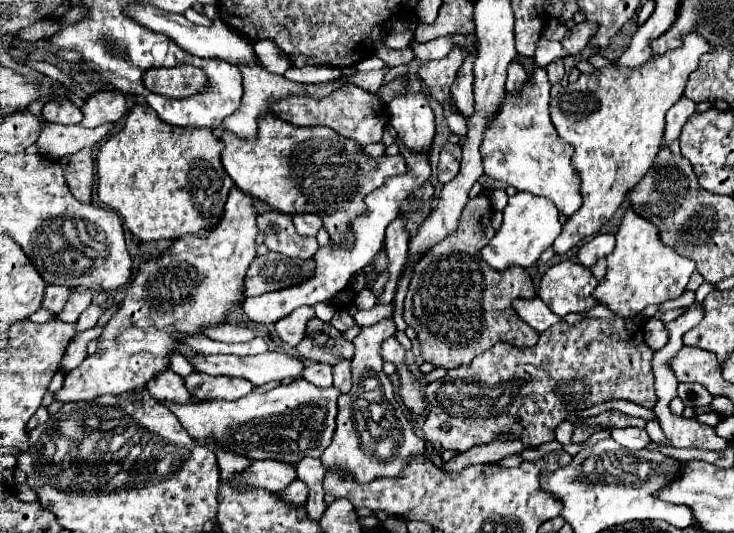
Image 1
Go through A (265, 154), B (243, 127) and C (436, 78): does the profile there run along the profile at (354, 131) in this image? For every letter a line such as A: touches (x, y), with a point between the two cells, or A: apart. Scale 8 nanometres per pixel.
A: touches (315, 126)
B: touches (308, 96)
C: apart

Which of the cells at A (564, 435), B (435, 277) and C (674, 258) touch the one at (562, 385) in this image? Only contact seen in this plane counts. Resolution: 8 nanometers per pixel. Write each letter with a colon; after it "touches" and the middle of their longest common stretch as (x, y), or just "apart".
A: touches (560, 424)
B: touches (492, 346)
C: touches (628, 318)

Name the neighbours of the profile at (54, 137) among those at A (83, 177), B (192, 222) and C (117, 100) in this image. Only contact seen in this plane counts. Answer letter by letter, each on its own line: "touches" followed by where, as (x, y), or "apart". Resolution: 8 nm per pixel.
A: touches (75, 152)
B: touches (106, 137)
C: touches (94, 126)

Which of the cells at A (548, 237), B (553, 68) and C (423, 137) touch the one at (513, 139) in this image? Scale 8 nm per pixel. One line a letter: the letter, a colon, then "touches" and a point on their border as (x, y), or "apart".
A: touches (542, 197)
B: touches (547, 77)
C: apart

